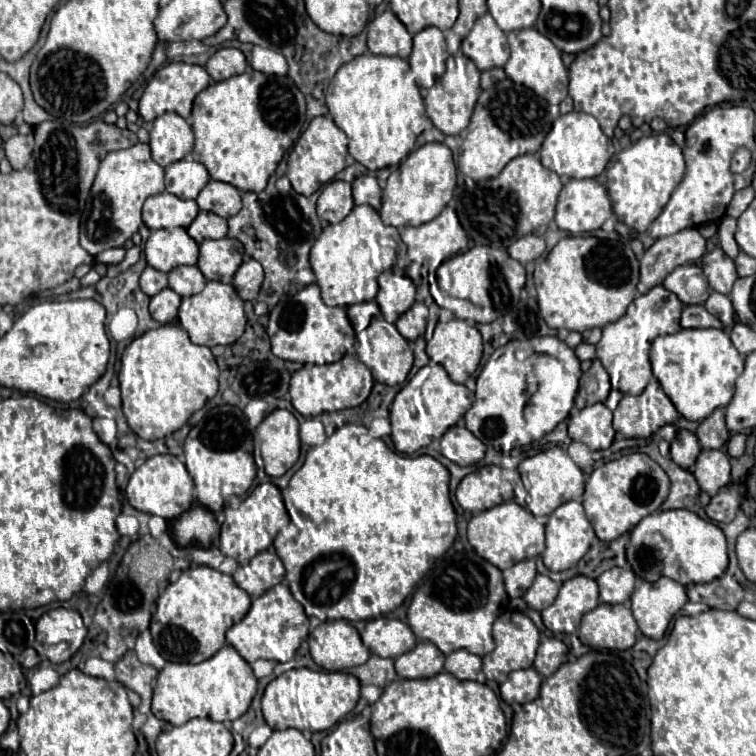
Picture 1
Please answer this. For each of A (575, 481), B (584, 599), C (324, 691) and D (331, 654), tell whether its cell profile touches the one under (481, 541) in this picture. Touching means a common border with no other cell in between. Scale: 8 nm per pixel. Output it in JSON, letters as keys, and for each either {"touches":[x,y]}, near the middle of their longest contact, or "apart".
{"A":{"touches":[532,513]},"B":"apart","C":"apart","D":"apart"}

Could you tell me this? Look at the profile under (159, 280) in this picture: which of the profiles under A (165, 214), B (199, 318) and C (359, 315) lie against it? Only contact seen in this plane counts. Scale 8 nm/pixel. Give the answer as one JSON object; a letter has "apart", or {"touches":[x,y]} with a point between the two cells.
{"A":"apart","B":"apart","C":"apart"}

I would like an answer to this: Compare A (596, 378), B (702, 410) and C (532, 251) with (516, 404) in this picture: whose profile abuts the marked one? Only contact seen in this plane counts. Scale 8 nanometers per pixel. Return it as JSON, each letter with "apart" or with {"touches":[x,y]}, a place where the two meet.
{"A":{"touches":[574,399]},"B":"apart","C":"apart"}

